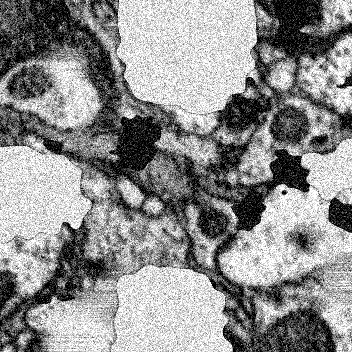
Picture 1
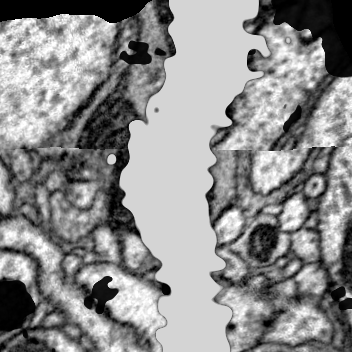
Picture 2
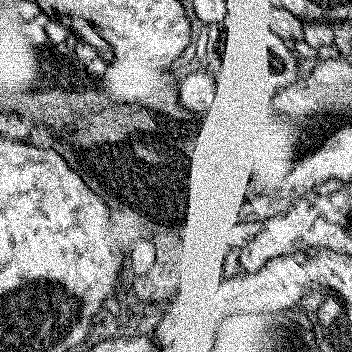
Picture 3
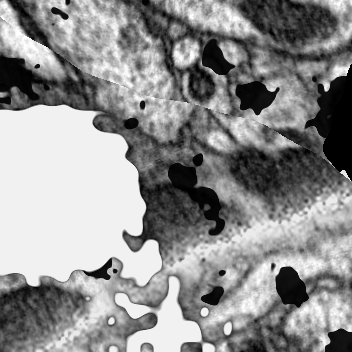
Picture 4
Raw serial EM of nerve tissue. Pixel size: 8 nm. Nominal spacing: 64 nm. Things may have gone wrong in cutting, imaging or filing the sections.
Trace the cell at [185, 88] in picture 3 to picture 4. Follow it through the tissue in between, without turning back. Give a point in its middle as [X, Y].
[219, 141]

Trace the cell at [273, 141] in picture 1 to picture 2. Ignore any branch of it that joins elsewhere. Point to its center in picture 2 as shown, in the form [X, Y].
[240, 309]

